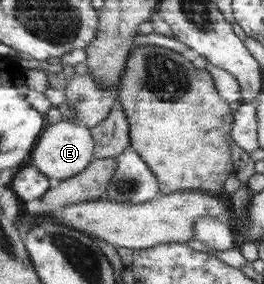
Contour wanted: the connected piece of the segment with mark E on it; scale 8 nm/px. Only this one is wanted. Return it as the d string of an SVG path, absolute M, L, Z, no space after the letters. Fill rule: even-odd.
M61 120L45 127L45 132L42 132L34 147L31 162L32 166L42 171L42 174L60 181L66 180L89 168L90 163L95 159L94 149L96 148L93 131L89 127Z

